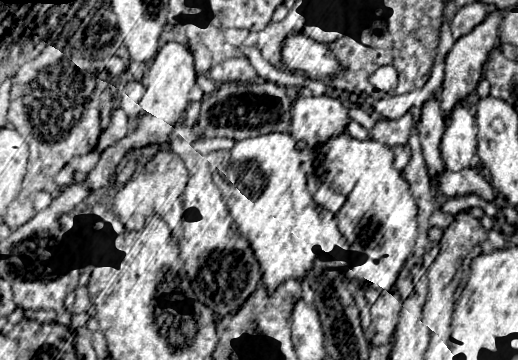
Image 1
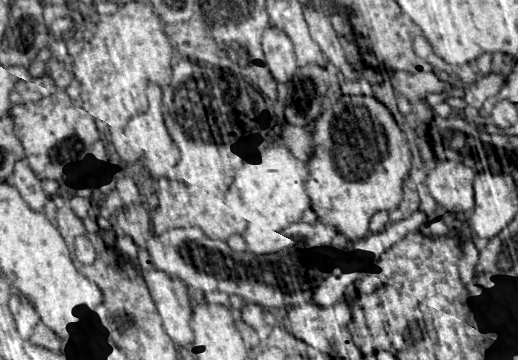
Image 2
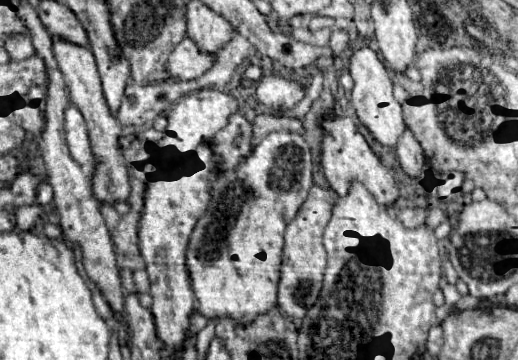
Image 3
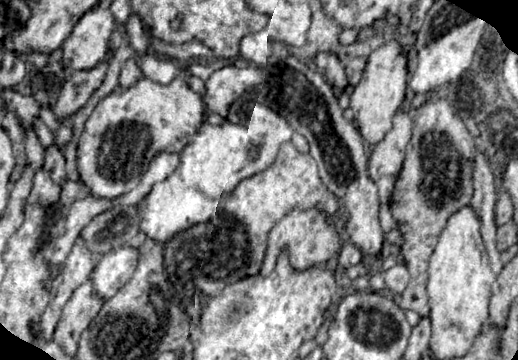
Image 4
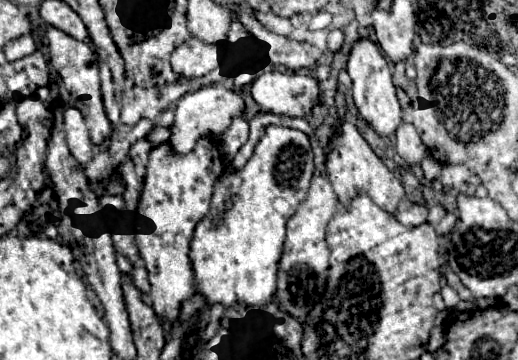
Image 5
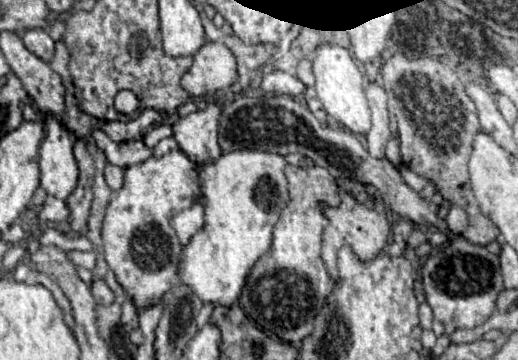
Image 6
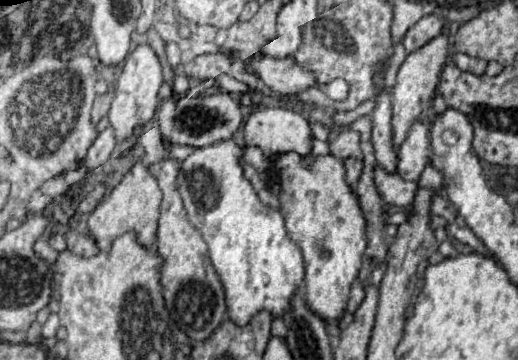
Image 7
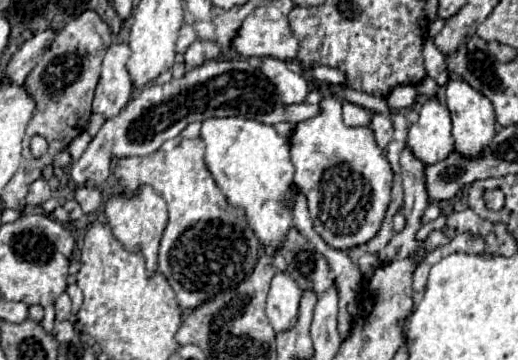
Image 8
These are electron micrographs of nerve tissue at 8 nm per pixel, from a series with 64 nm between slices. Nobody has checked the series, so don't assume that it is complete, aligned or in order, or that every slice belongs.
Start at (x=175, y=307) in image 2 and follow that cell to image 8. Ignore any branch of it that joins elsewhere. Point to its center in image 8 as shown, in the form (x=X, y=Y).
(x=111, y=94)

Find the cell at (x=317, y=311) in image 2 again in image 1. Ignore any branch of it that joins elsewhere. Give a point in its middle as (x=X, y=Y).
(x=298, y=53)

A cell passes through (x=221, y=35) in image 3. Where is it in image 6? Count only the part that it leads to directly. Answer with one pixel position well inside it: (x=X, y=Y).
(x=184, y=35)

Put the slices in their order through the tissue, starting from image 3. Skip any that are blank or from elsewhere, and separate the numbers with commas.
3, 5, 7, 1, 6, 4, 8, 2

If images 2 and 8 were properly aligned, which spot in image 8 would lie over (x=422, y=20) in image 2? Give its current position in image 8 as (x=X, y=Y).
(x=427, y=304)

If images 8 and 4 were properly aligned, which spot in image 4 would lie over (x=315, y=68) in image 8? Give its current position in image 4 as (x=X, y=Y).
(x=221, y=51)

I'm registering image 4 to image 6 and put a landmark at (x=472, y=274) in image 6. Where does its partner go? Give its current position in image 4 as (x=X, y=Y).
(x=382, y=331)

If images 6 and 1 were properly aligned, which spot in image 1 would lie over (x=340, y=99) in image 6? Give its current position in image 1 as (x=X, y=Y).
(x=171, y=88)

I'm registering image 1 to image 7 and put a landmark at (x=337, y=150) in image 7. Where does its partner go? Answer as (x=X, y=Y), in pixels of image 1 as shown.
(x=385, y=140)

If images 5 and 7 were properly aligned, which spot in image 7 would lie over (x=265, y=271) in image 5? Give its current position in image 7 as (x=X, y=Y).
(x=233, y=295)

